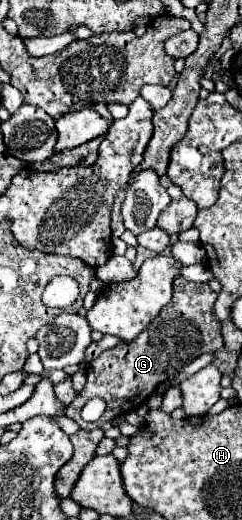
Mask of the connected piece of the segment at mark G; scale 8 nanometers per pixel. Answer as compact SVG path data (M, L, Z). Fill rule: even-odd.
M178 276L174 282L174 298L158 318L150 322L146 330L142 330L132 342L122 342L112 350L104 350L98 358L94 358L86 370L86 386L78 396L70 402L66 416L80 424L84 430L100 428L102 422L110 422L114 416L130 412L150 398L158 384L178 374L186 364L198 358L204 352L224 348L224 340L220 334L220 322L214 314L214 302L218 294L208 284L196 284ZM90 398L102 398L106 402L106 410L100 420L84 422L80 412Z

